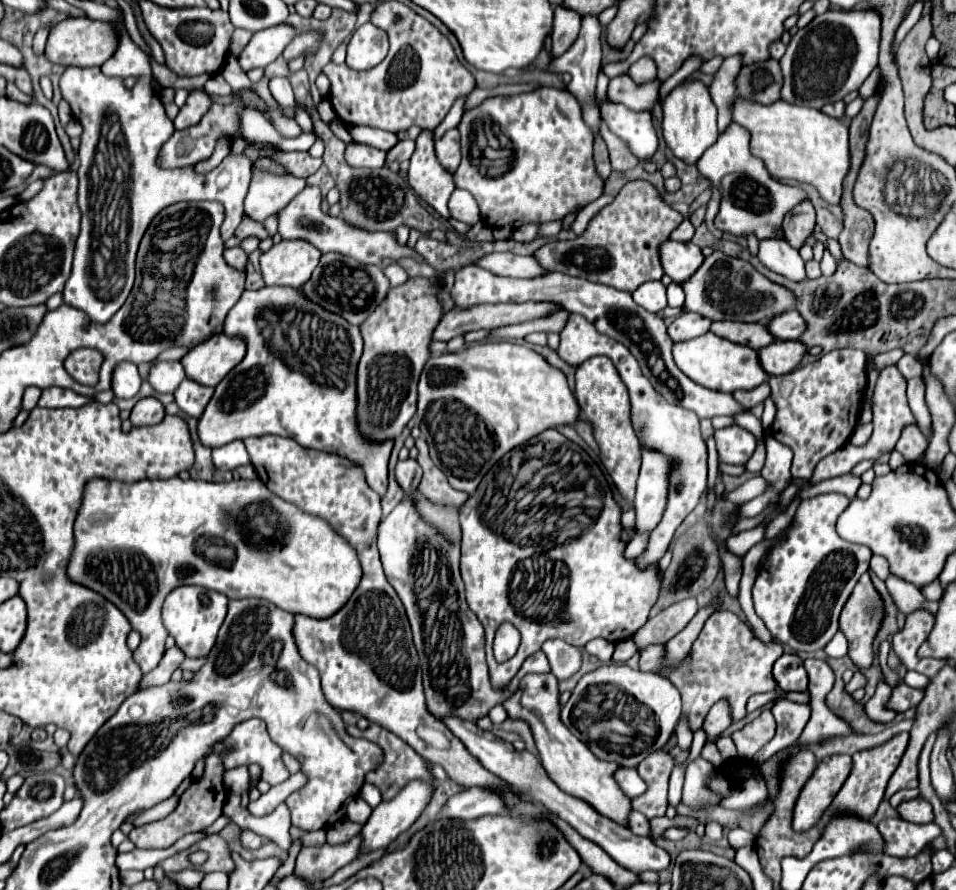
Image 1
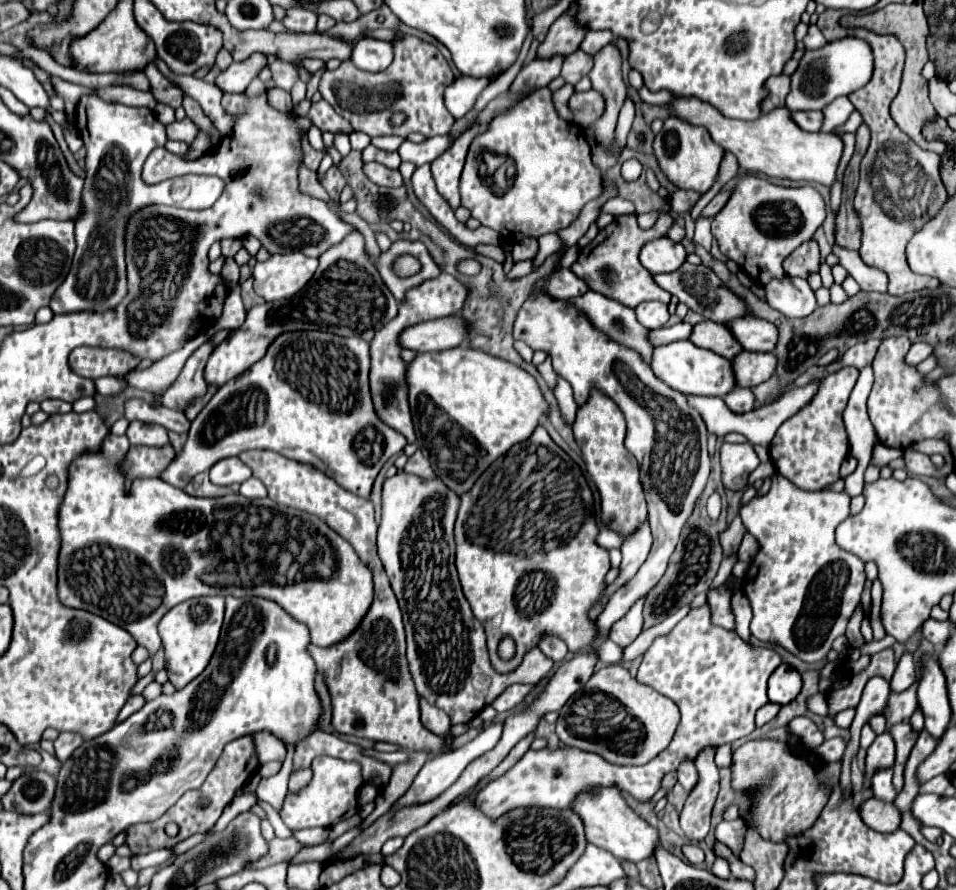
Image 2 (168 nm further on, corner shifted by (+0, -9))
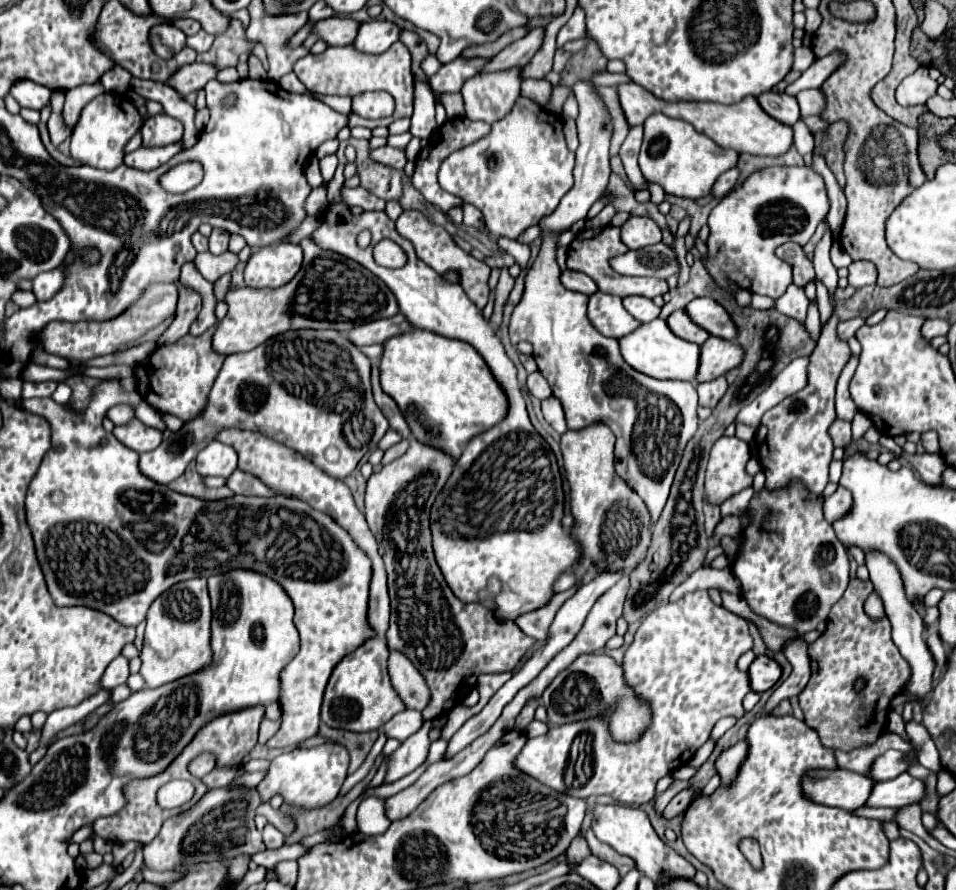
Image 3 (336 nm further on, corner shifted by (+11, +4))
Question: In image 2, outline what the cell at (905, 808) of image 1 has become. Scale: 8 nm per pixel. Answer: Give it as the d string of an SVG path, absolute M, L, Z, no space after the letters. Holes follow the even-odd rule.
M877 798L867 800L861 806L863 822L877 832L893 832L901 826L901 812L893 804L885 804Z

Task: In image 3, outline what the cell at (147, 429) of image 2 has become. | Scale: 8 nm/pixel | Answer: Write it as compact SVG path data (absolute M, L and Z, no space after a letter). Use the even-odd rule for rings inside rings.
M136 417L130 419L126 425L118 425L114 427L114 437L126 445L128 449L136 451L136 453L146 453L156 449L162 443L162 431L146 427L142 421L138 421Z

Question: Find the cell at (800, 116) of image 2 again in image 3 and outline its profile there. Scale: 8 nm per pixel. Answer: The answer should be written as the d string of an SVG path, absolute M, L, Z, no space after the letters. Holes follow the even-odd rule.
M762 93L756 97L758 105L762 105L762 109L774 117L776 121L784 123L784 125L794 125L800 119L800 109L798 109L798 101L792 95L786 93Z

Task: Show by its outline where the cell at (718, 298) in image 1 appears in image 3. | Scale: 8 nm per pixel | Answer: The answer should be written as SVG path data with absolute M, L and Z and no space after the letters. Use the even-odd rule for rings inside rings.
M662 243L638 251L626 251L624 255L610 259L610 267L620 275L646 275L656 279L668 279L680 271L672 249Z

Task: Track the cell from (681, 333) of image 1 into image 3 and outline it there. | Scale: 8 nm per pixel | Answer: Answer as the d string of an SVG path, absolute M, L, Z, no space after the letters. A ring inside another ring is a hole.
M594 293L588 301L588 319L596 331L606 337L624 337L632 333L640 321L636 321L624 307L622 299L616 295Z

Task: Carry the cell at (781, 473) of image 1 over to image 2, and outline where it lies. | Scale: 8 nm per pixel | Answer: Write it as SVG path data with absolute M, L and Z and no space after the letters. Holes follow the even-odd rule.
M775 470L769 492L755 496L741 508L739 516L747 532L759 540L759 552L753 558L747 576L743 578L743 592L753 608L751 634L761 642L783 646L803 662L825 660L833 640L845 634L847 620L859 604L865 584L865 562L841 550L833 536L837 524L849 516L849 496L845 492L831 490L805 492Z

